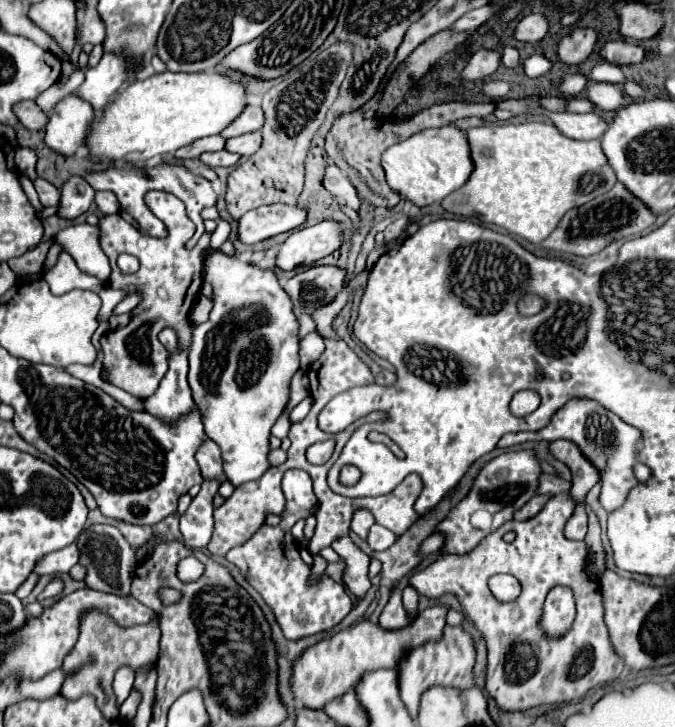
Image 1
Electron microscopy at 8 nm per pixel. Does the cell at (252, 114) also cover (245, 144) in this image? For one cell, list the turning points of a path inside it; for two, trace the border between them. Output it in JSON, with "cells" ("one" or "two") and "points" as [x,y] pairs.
{"cells":"two","points":[[226,140],[234,137],[239,137],[240,135],[245,135],[246,133],[251,133],[254,131],[260,132]]}

